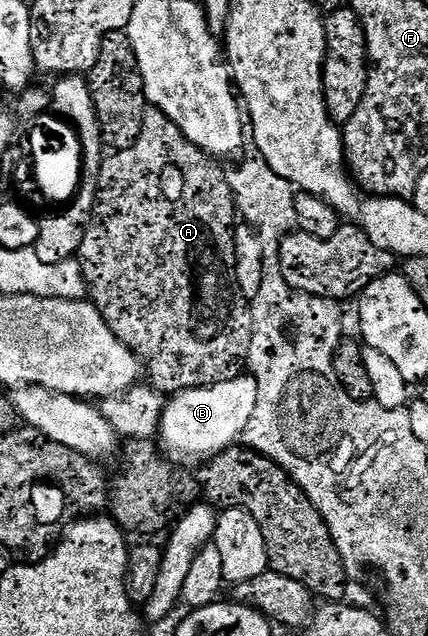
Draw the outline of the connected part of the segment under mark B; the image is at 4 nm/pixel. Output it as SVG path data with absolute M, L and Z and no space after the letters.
M228 384L207 385L206 387L202 387L201 389L187 389L185 393L175 394L175 396L173 396L169 401L163 406L163 412L159 415L159 428L161 430L168 429L168 438L165 439L164 445L162 441L163 450L167 453L167 456L176 463L179 463L179 461L200 461L199 463L207 463L211 461L213 457L217 457L217 455L222 451L233 448L233 446L235 446L237 442L241 440L241 438L243 438L244 428L246 427L246 423L248 422L248 417L250 415L254 415L254 407L257 403L257 397L256 395L251 396L248 401L243 402L242 408L244 408L244 410L242 411L242 413L232 413L236 409L238 398L234 395L230 395L230 387L228 386Z

